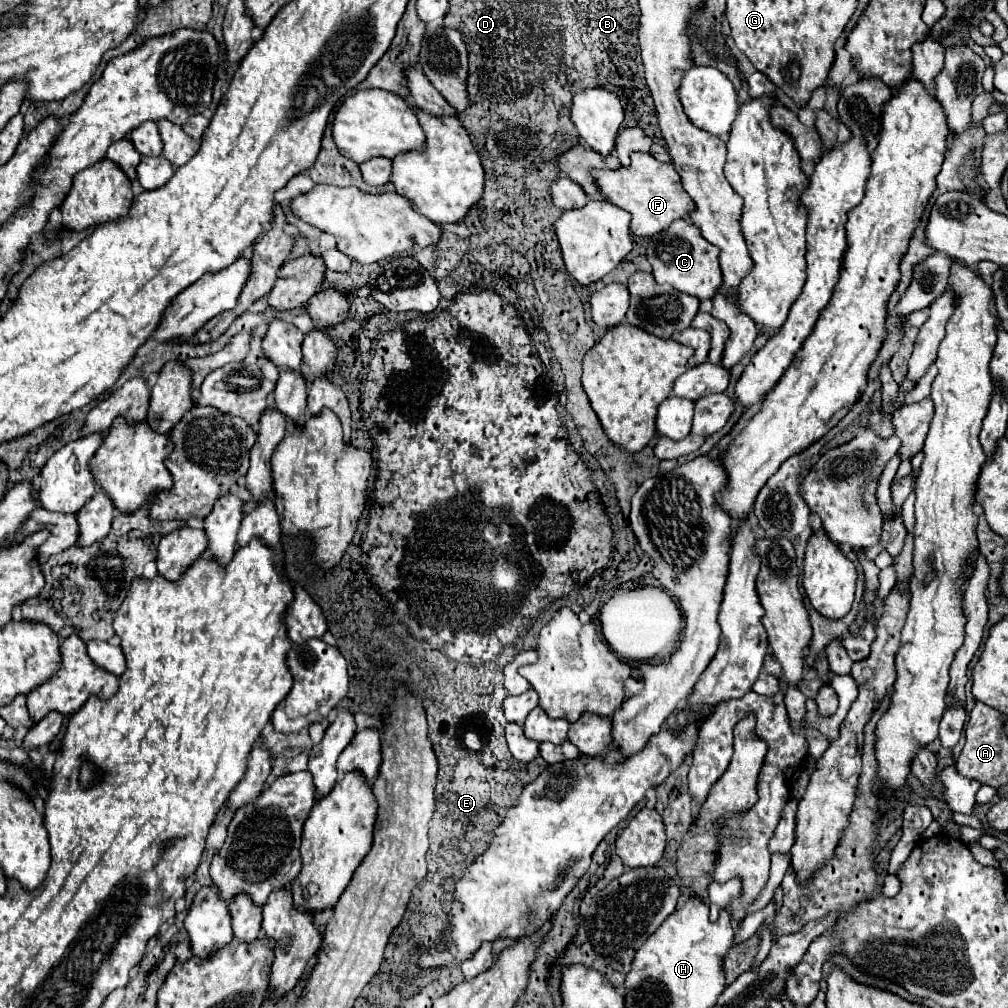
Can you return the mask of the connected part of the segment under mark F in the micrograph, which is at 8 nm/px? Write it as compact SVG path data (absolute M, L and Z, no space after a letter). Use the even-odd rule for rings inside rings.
M623 128L617 134L617 144L613 154L621 160L621 168L617 170L593 170L591 176L603 194L603 198L627 212L631 212L631 232L635 236L655 236L665 230L673 220L685 218L689 210L693 210L693 200L685 194L679 174L675 172L673 164L657 162L649 152L653 140L645 136L641 128ZM631 152L631 164L629 164Z

